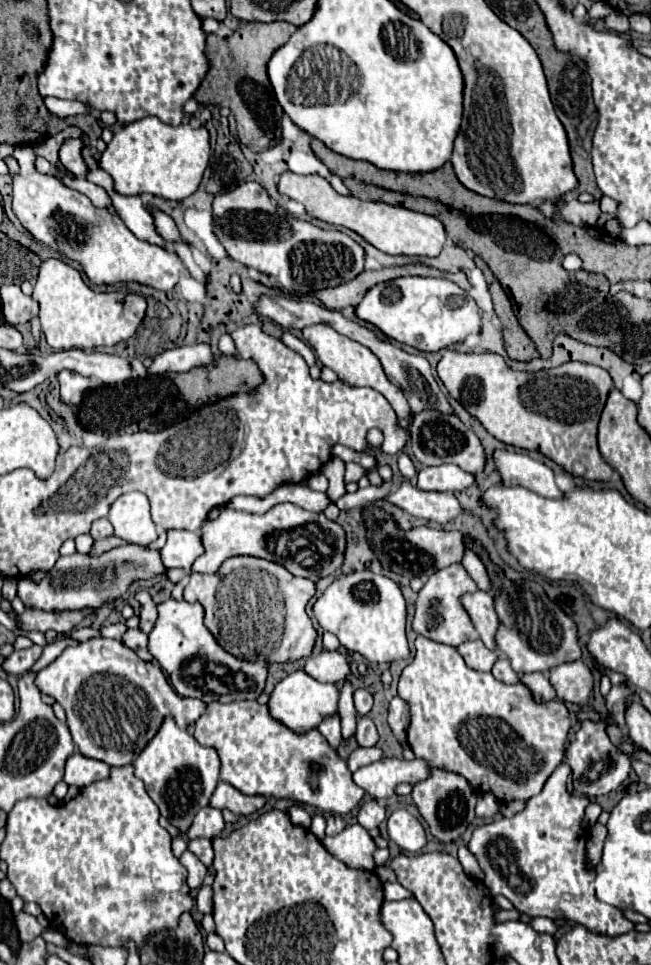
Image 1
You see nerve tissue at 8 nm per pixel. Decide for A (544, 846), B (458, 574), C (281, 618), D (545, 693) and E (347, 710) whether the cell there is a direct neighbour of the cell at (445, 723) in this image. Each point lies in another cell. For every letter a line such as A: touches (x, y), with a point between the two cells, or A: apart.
A: touches (545, 782)
B: touches (436, 641)
C: apart
D: touches (532, 695)
E: apart

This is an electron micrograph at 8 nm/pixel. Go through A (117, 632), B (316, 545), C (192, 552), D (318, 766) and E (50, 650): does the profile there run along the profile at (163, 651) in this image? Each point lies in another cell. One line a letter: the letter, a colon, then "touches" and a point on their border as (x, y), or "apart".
A: apart
B: apart
C: apart
D: touches (231, 701)
E: apart

